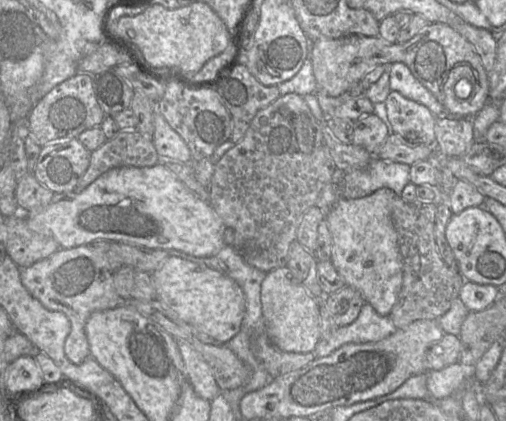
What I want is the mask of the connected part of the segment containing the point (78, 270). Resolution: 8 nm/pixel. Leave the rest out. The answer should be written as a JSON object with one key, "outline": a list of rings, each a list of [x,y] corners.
{"outline":[[[93,243],[73,248],[60,249],[51,256],[22,268],[21,282],[30,294],[51,311],[63,313],[70,321],[71,330],[64,344],[66,357],[74,364],[81,364],[90,357],[90,349],[85,334],[85,325],[91,314],[95,311],[109,310],[124,304],[124,299],[118,295],[114,288],[113,273],[104,265],[103,259],[92,250]]]}

